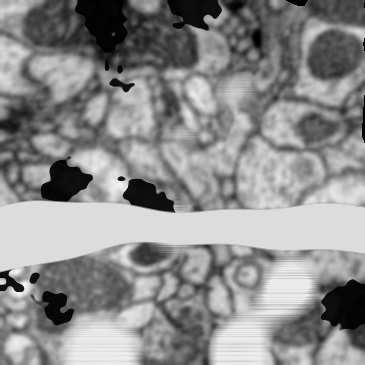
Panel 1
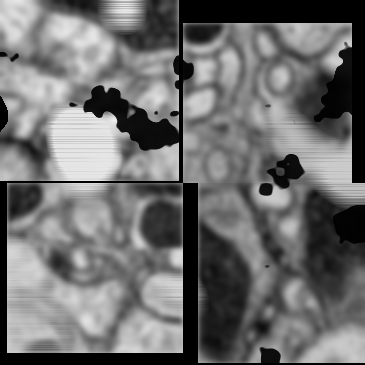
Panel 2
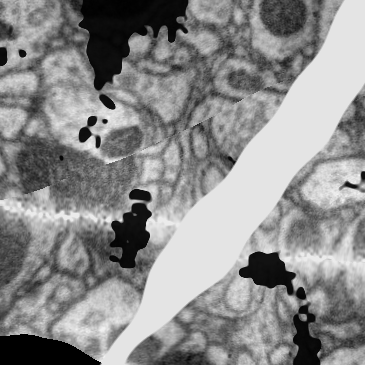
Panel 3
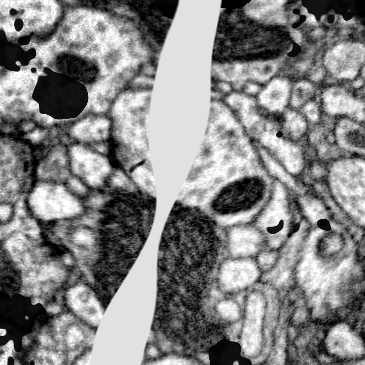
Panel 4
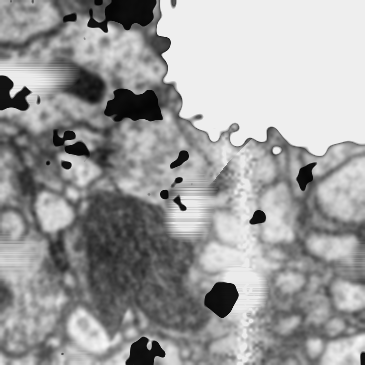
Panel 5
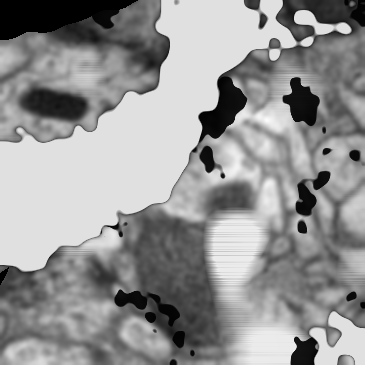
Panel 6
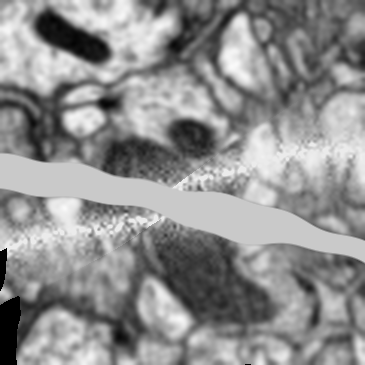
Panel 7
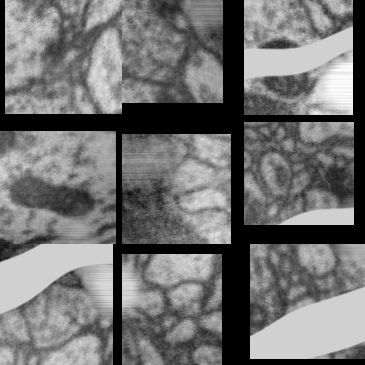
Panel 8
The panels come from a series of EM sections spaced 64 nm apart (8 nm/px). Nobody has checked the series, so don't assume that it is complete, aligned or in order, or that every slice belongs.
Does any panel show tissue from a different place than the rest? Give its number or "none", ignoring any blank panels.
none

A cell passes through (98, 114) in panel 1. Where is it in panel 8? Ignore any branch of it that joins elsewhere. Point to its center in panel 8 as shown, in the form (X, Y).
(268, 30)

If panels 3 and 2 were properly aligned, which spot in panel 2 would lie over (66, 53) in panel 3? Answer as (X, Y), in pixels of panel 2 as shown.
(158, 90)

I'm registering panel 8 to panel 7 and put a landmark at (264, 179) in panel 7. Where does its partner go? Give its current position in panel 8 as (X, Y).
(202, 160)

